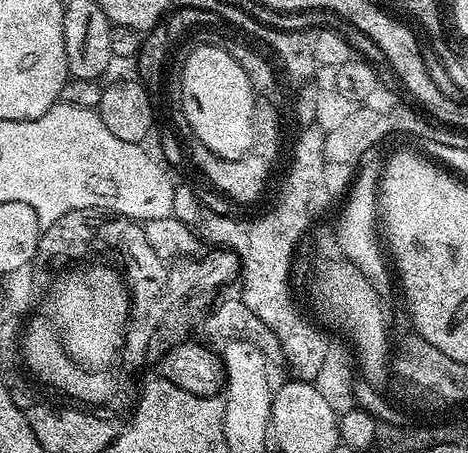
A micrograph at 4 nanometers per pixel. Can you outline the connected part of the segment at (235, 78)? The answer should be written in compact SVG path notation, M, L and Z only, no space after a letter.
M198 45L180 68L182 117L190 124L189 132L204 147L224 159L240 159L251 147L254 137L255 91L244 68L218 45Z

